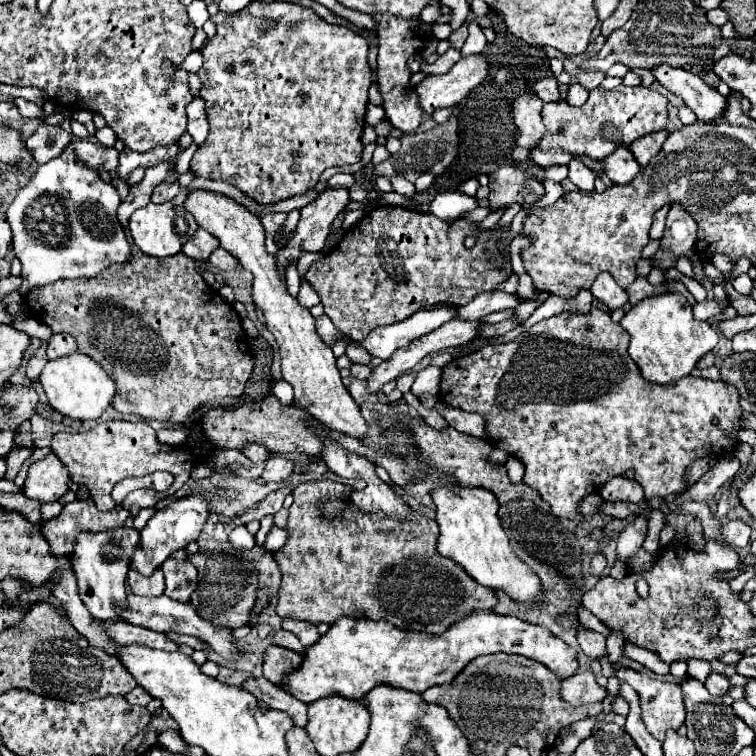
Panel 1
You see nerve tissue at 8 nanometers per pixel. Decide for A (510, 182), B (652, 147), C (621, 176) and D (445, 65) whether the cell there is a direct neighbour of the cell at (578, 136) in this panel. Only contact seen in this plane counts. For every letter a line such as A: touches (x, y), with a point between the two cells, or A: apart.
A: apart
B: touches (646, 135)
C: touches (614, 152)
D: apart

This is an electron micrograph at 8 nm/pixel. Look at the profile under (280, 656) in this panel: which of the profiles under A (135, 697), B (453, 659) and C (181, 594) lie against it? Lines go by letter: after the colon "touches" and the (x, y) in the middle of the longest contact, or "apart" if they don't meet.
A: apart
B: touches (292, 670)
C: apart

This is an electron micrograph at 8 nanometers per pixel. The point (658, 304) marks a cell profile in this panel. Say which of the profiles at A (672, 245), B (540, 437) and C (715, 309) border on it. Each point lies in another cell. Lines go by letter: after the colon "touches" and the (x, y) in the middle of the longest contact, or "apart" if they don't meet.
A: apart
B: touches (639, 367)
C: touches (695, 317)

